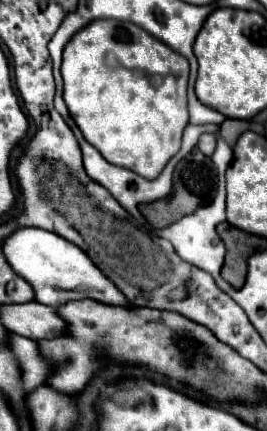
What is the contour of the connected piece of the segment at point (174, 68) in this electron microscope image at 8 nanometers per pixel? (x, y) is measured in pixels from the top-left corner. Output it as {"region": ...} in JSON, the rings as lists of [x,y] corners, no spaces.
{"region":[[[91,21],[77,31],[63,49],[61,65],[65,91],[63,99],[67,109],[81,129],[83,137],[109,161],[119,167],[131,169],[145,179],[157,177],[165,163],[179,151],[181,133],[187,125],[187,79],[189,63],[171,47],[153,39],[147,31],[133,23],[123,21]]]}

